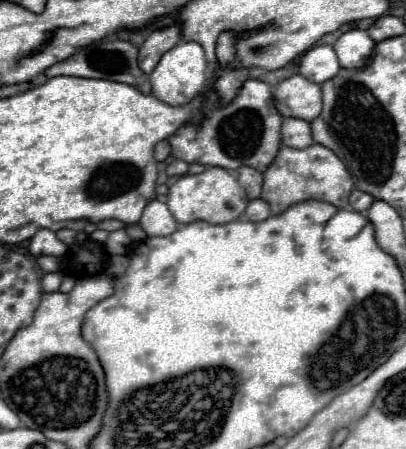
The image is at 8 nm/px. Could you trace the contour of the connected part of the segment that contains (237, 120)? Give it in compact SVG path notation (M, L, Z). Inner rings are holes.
M246 80L240 94L224 108L216 102L214 94L208 94L208 96L210 98L208 98L208 104L204 106L202 124L200 126L186 124L174 136L168 138L168 142L172 146L172 156L178 160L184 160L188 164L198 162L202 166L220 166L226 170L238 170L240 166L252 166L252 168L264 172L268 168L268 162L272 162L272 158L280 150L280 126L282 126L282 114L274 106L270 86L260 80Z

